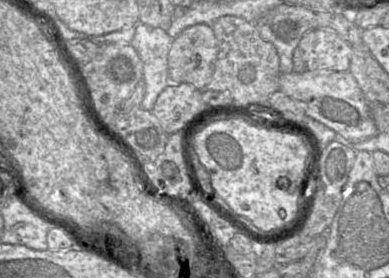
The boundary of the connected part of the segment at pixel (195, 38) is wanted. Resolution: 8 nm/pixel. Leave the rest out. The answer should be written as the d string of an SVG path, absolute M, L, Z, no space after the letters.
M209 24L187 27L171 43L168 73L173 84L188 83L206 89L217 58L217 40Z

